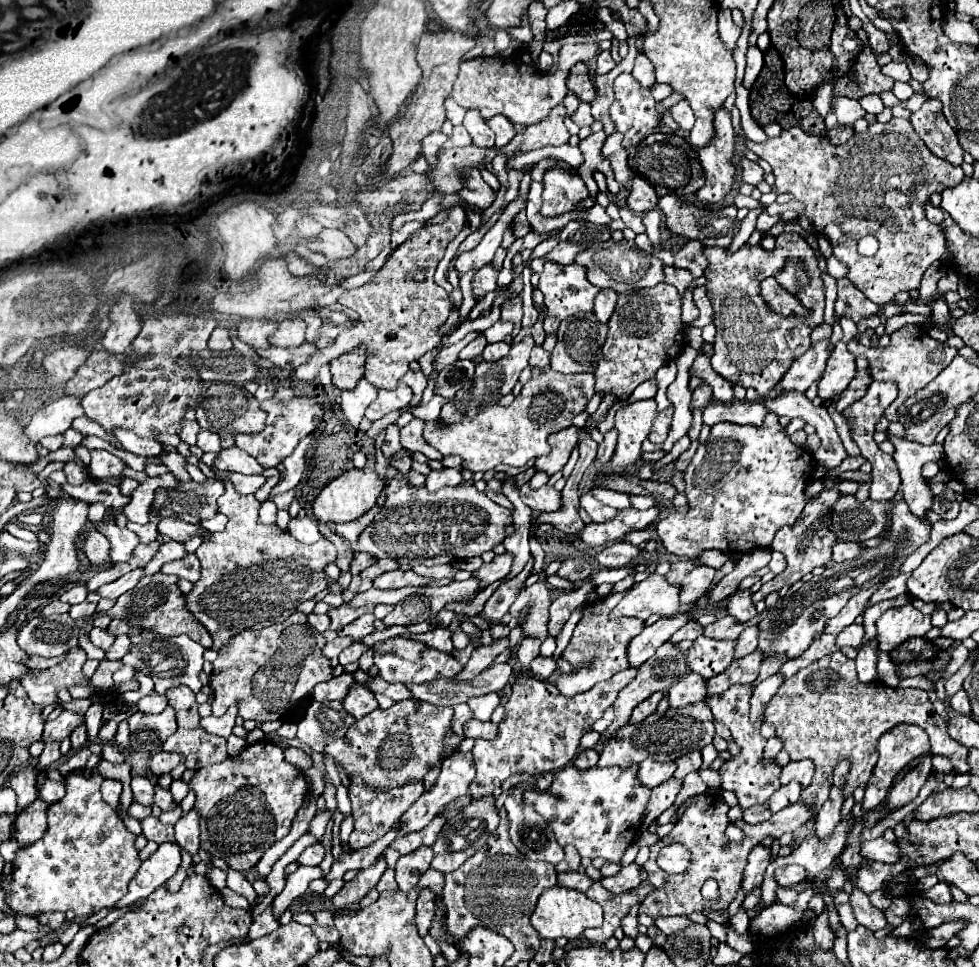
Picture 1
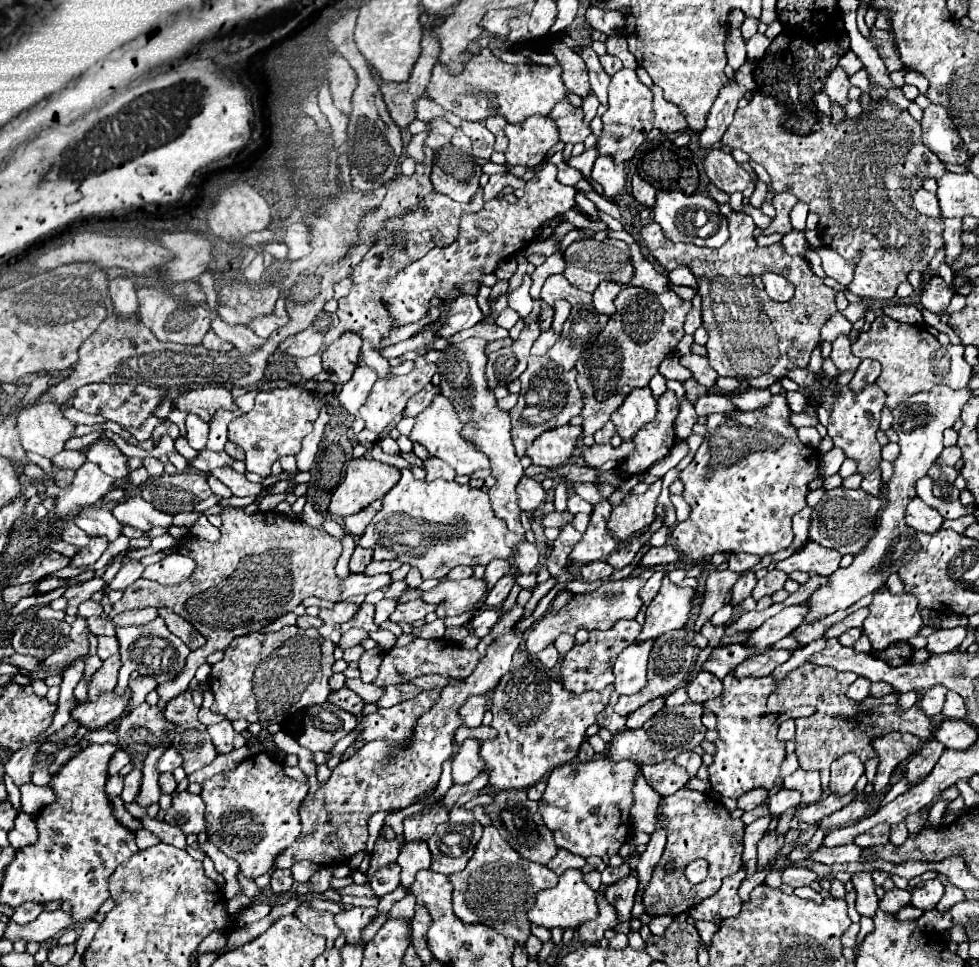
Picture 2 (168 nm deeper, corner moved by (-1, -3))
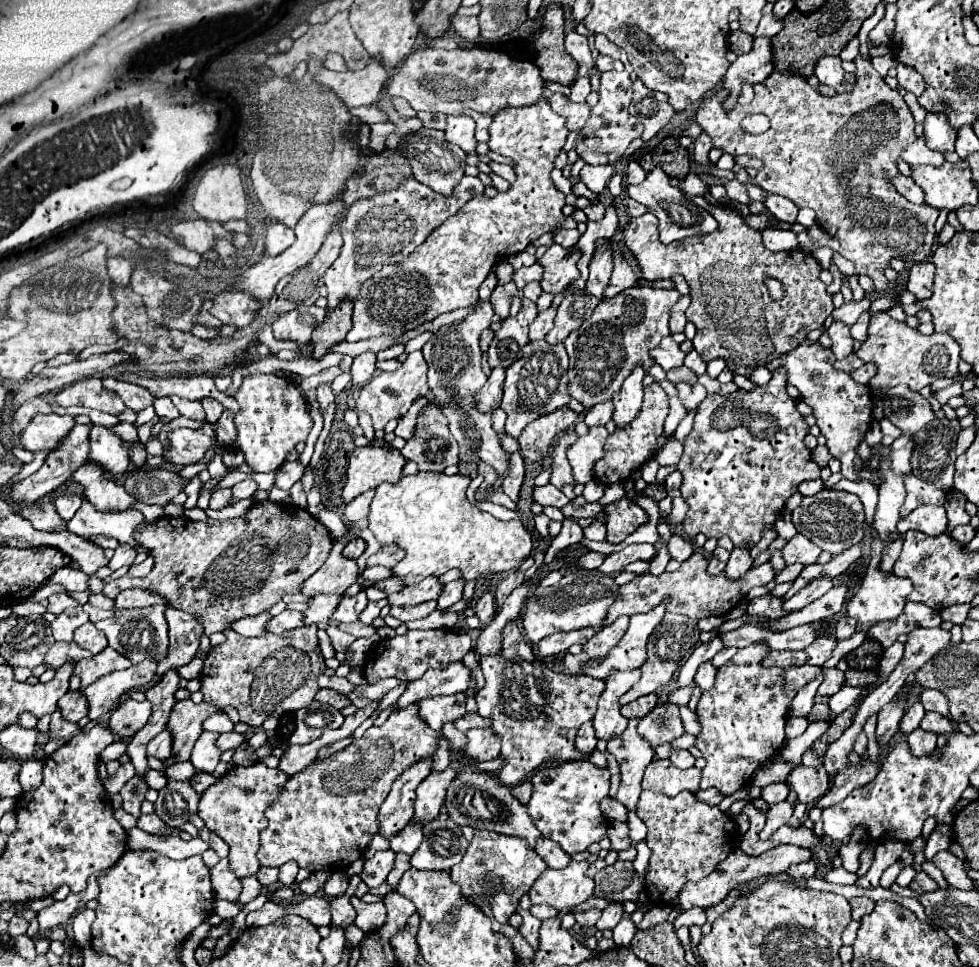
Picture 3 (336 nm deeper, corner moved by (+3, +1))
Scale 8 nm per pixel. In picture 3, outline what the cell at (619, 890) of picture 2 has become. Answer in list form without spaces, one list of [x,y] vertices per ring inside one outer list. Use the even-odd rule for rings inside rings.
[[[609,902],[609,906],[603,910],[603,916],[597,920],[597,928],[599,930],[605,930],[605,928],[613,930],[619,924],[623,912],[625,910],[623,910],[623,904],[621,902]]]

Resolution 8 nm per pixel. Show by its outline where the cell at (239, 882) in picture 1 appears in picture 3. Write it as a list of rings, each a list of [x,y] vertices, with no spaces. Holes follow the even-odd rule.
[[[201,828],[201,830],[199,830],[199,836],[201,836],[201,840],[205,840],[205,842],[219,854],[219,858],[227,858],[227,856],[229,856],[229,846],[227,846],[227,842],[223,842],[217,834],[209,832],[207,828]]]

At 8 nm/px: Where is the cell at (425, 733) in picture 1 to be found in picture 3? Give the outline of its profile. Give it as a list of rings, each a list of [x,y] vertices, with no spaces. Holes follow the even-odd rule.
[[[463,662],[449,664],[443,672],[427,670],[423,674],[423,678],[407,684],[407,690],[397,700],[395,710],[401,710],[407,704],[419,702],[419,700],[425,700],[425,698],[465,692],[469,688],[469,684],[471,684],[471,670]]]

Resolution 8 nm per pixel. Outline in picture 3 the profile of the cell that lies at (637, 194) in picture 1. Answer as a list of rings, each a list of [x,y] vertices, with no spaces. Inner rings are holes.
[[[633,160],[627,164],[627,176],[625,176],[625,182],[627,184],[641,184],[645,180],[645,170]]]

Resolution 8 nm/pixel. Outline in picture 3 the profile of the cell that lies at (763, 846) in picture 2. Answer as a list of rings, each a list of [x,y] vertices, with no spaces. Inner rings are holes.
[[[787,800],[783,804],[775,804],[769,808],[769,812],[765,814],[767,816],[767,822],[765,822],[765,828],[759,832],[759,838],[761,840],[769,840],[771,834],[781,828],[783,824],[787,824],[787,820],[791,818],[793,814],[793,804],[789,804]]]

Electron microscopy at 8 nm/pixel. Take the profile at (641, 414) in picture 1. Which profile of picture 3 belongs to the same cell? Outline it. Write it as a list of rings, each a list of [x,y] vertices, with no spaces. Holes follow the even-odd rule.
[[[635,368],[631,376],[627,376],[627,380],[623,382],[621,392],[613,396],[613,404],[615,404],[613,420],[617,428],[623,428],[639,414],[639,408],[643,404],[643,376],[645,370]]]

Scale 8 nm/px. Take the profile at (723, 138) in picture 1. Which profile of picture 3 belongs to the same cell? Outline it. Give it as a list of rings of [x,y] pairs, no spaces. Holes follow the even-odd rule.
[[[755,38],[751,52],[737,56],[737,60],[731,62],[731,66],[723,78],[723,90],[727,92],[725,100],[721,102],[723,108],[725,110],[735,108],[743,84],[759,84],[771,72],[773,72],[771,42],[769,42],[769,38]]]

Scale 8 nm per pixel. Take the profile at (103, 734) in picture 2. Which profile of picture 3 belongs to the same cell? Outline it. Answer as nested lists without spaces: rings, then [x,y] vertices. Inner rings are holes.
[[[45,715],[38,719],[37,729],[40,732],[38,745],[45,745],[49,741],[49,723],[51,716]]]

